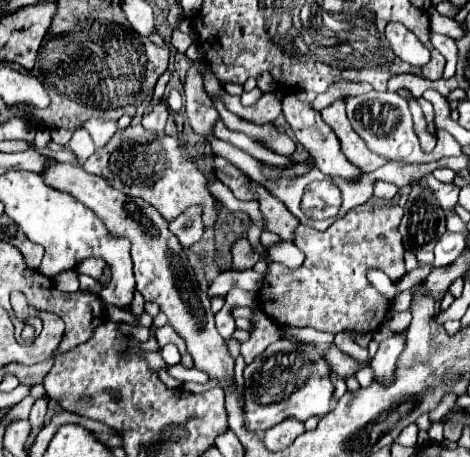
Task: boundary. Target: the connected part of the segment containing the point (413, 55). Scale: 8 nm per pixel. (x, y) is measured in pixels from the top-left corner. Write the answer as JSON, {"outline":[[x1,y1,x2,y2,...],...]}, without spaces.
{"outline":[[389,23,385,29,387,41,397,57,411,65,425,65,429,61,429,49,401,23]]}

